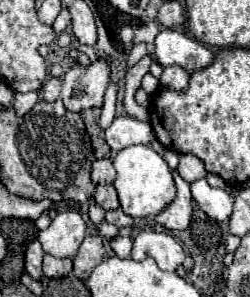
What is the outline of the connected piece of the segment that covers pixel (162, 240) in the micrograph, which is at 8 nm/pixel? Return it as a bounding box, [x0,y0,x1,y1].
[133,230,185,272]

